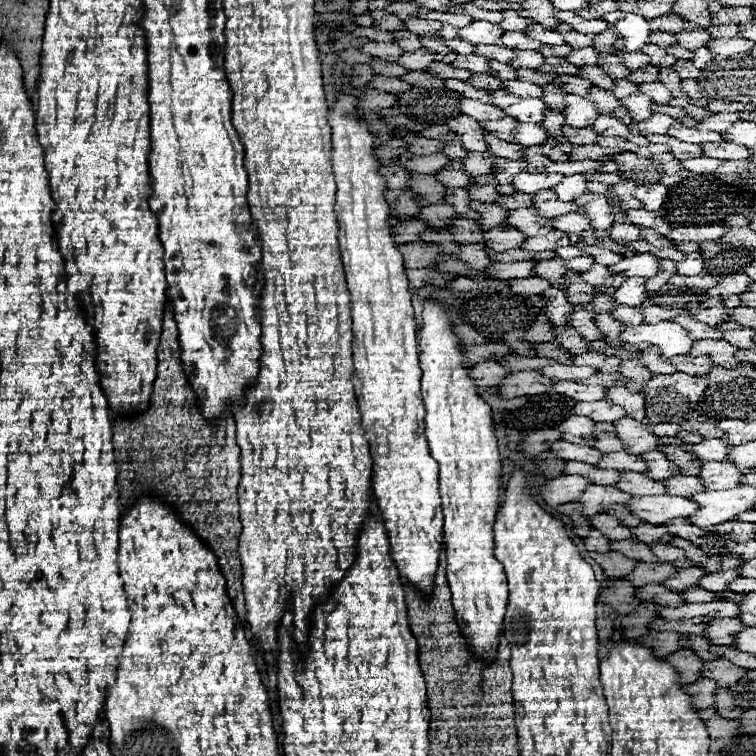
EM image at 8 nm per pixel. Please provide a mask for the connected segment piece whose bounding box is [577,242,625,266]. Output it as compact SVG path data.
M577 242L577 246L579 248L583 248L585 250L585 254L589 254L589 256L593 256L595 258L595 262L599 262L599 264L609 264L609 266L613 266L613 264L617 264L619 260L623 260L625 256L623 254L617 254L617 252L611 252L609 248L601 248L601 246L587 246L585 242Z

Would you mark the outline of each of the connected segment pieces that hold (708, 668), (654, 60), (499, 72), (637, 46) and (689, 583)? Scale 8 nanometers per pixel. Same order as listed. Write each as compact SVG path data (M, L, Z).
M717 658L713 662L705 662L705 668L701 672L701 676L707 676L707 678L713 678L719 686L723 688L729 688L731 684L739 682L743 676L747 674L745 668L739 668L735 666L733 662L729 662L727 658Z
M649 44L647 48L643 48L643 52L645 52L645 54L649 54L651 64L655 64L655 66L673 66L673 64L677 62L677 58L675 58L675 56L667 54L667 52L665 52L665 48L655 46L655 44Z
M497 60L491 62L489 74L493 74L499 80L513 80L513 78L517 78L517 70L511 64L507 64L507 62L503 64L503 62L497 62Z
M609 12L603 16L603 20L607 20L615 28L615 34L625 40L627 52L641 50L645 44L649 44L649 38L653 34L653 30L649 28L649 20L633 12Z
M691 566L691 568L683 568L683 570L679 570L675 576L671 576L669 580L665 580L663 584L665 584L667 588L671 588L671 590L683 592L683 590L687 590L687 588L697 586L697 582L699 582L705 574L707 574L707 572L705 572L703 568L699 568L699 566Z

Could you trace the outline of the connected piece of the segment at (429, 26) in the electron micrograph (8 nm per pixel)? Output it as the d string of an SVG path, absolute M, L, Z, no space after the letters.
M411 18L405 22L407 24L407 30L413 32L413 34L435 34L443 28L443 22L437 22L437 20L423 20L423 18Z

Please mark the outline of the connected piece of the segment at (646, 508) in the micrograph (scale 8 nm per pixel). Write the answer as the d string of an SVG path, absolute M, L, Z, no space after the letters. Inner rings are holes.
M635 496L627 504L627 508L643 518L649 524L667 524L673 518L687 518L693 516L699 510L699 504L695 500L685 498L685 496Z

